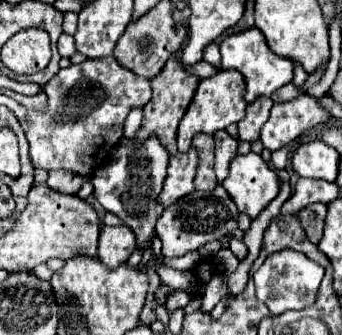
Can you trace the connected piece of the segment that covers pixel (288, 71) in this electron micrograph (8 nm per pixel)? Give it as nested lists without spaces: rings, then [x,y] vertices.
[[[257,27],[229,35],[221,43],[221,57],[223,57],[223,69],[237,69],[245,79],[245,101],[253,103],[259,97],[271,97],[279,87],[293,81],[293,63],[289,59],[281,59],[279,55],[273,55],[269,51],[265,37],[257,31]]]

